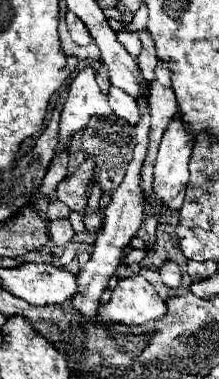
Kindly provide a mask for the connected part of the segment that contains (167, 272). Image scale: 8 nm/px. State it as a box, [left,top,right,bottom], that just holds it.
[161,262,181,286]

